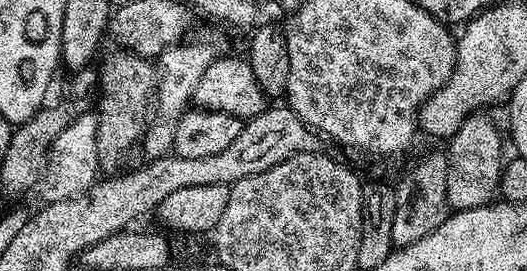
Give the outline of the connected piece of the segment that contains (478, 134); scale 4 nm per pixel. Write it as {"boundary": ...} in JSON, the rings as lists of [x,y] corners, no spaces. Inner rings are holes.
{"boundary":[[[475,112],[469,114],[460,124],[458,131],[448,140],[450,150],[445,151],[446,156],[446,204],[451,211],[471,210],[477,206],[489,206],[499,197],[502,184],[502,138],[498,130],[485,118],[485,113]]]}

